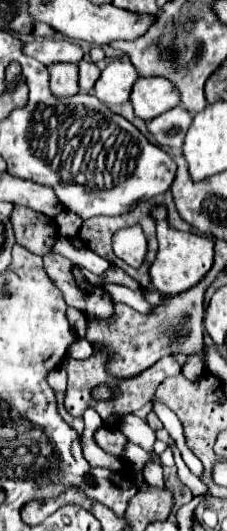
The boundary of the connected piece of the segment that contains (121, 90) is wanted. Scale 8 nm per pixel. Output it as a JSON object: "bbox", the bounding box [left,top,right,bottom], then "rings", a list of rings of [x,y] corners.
{"bbox":[94,61,138,105],"rings":[[[112,61],[106,65],[100,79],[96,81],[94,97],[98,97],[106,105],[126,103],[136,79],[138,75],[130,61]]]}

